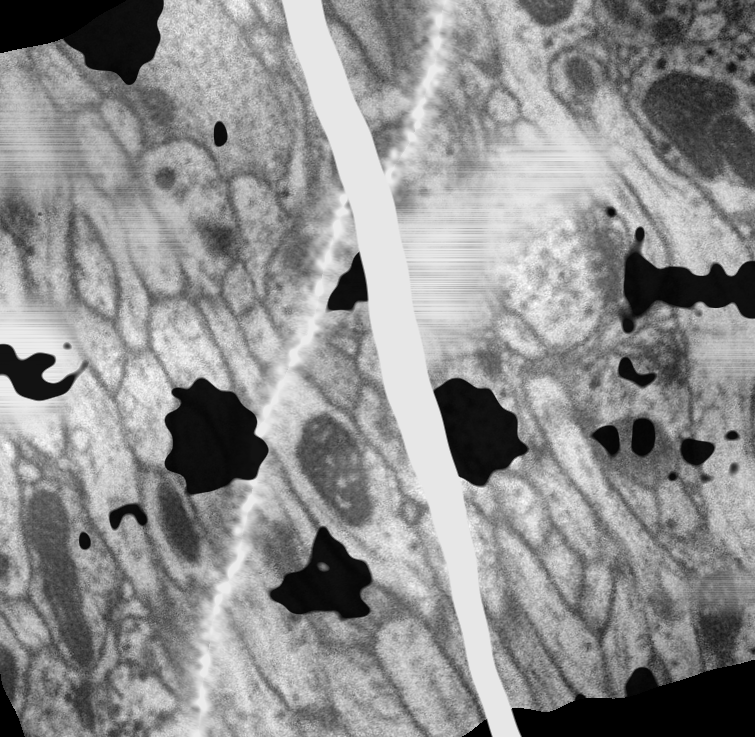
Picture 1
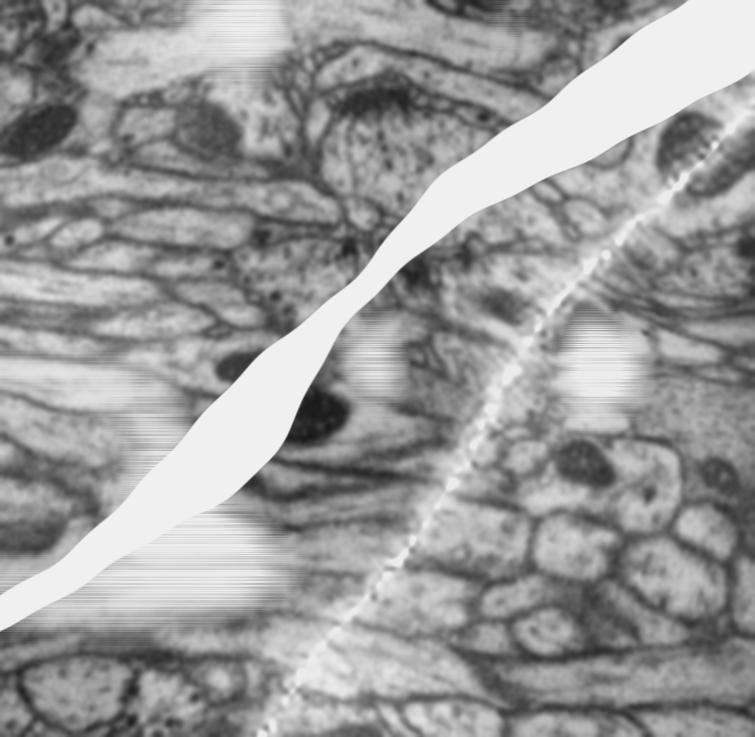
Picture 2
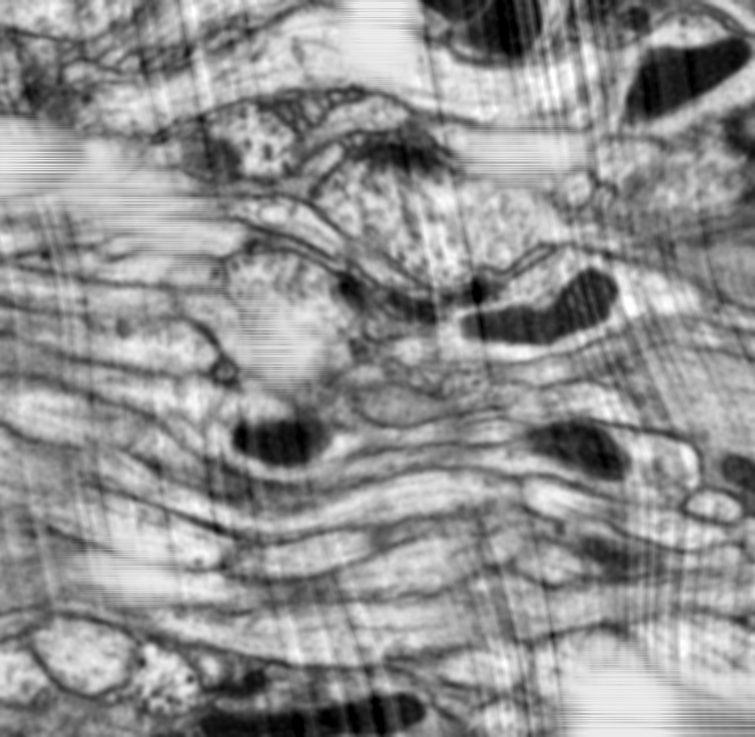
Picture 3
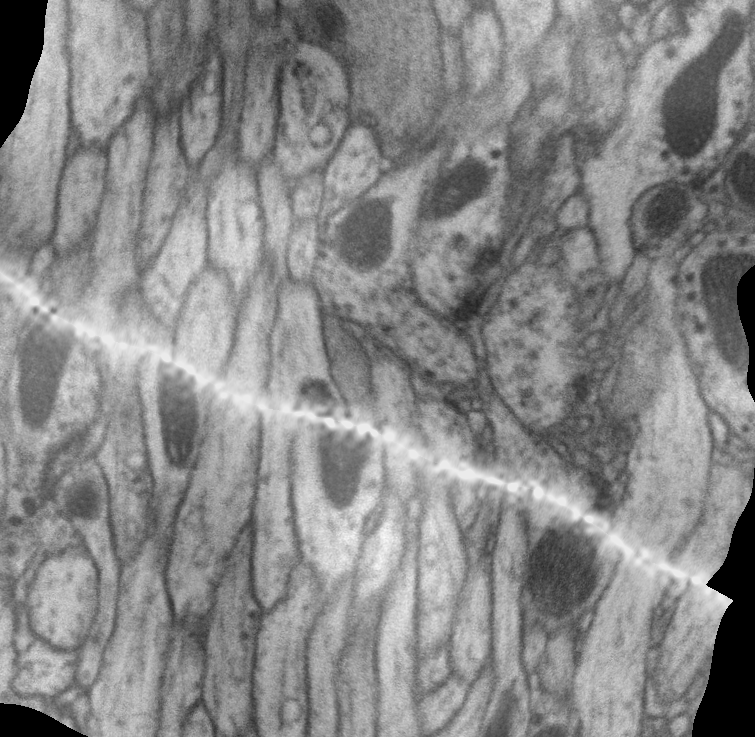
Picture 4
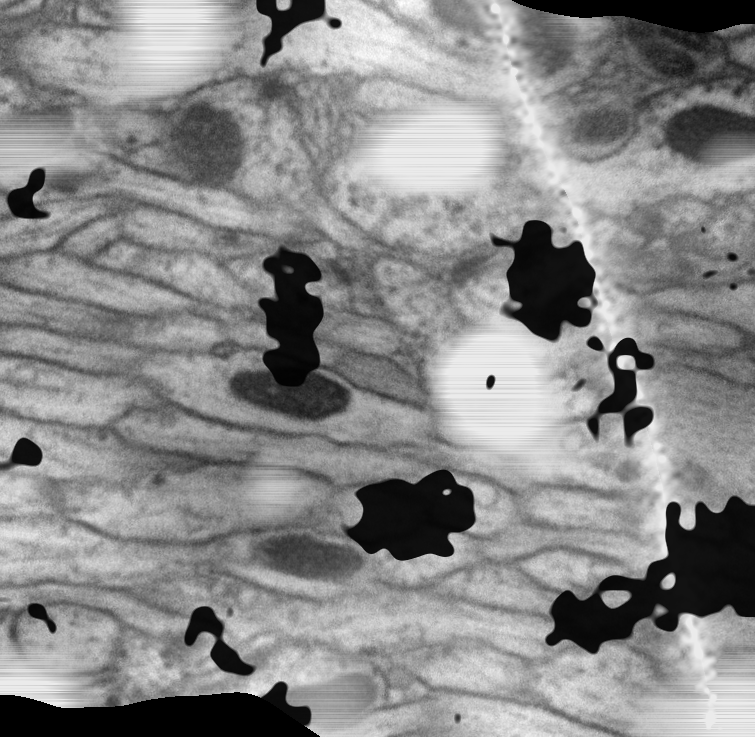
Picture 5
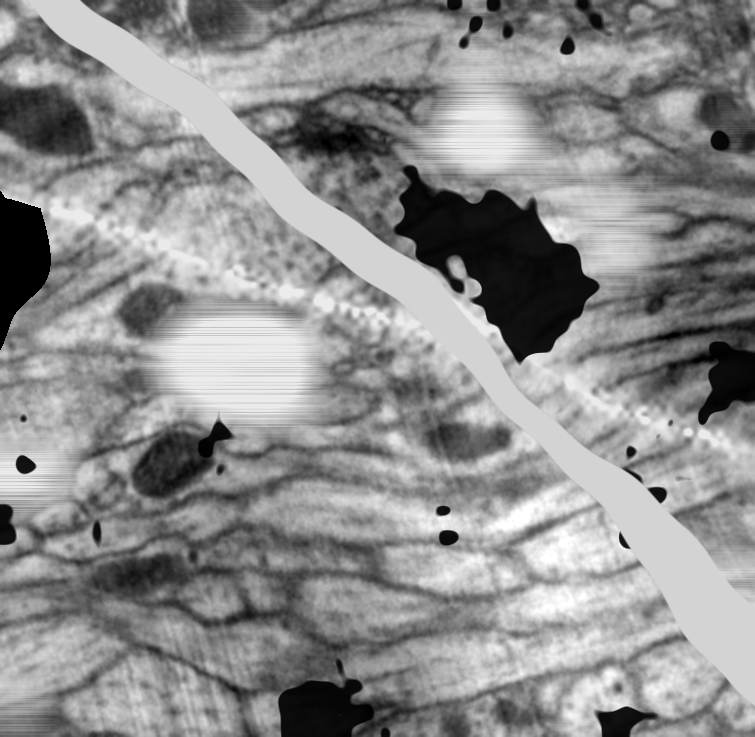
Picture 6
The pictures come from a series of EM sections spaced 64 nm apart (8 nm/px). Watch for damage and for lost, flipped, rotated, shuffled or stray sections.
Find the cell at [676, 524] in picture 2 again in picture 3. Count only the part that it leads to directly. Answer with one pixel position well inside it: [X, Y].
[706, 505]

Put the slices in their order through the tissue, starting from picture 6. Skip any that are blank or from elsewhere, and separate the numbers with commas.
6, 3, 2, 1, 5, 4

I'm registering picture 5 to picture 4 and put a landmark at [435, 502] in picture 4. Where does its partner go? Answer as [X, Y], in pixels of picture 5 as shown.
[246, 300]

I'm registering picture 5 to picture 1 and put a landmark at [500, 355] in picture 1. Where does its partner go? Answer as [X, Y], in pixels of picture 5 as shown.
[338, 259]

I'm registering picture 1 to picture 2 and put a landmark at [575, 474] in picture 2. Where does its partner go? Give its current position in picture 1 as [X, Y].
[209, 252]

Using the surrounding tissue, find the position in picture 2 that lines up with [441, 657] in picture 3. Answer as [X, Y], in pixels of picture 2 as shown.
[402, 699]

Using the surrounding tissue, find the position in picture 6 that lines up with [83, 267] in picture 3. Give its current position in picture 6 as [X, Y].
[709, 243]

